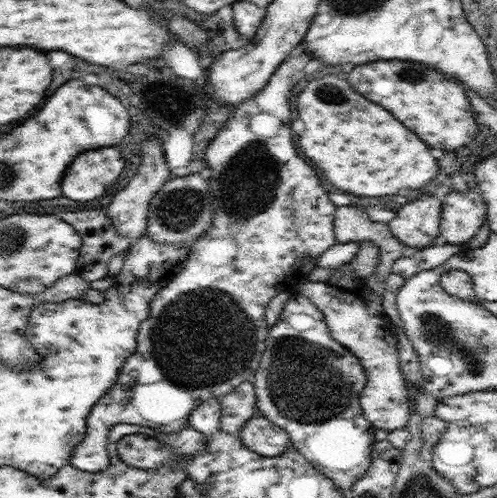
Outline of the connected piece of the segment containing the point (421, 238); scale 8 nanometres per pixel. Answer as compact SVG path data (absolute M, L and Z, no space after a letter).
M431 194L396 208L396 217L388 224L392 234L408 248L423 249L440 241L442 203Z

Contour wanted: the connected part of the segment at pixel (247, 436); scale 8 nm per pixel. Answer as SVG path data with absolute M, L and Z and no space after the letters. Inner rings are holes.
M260 414L250 418L239 435L250 450L262 456L278 456L290 446L288 433Z

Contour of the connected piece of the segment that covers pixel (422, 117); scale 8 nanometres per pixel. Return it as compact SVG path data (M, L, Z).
M398 60L356 65L347 76L350 86L372 102L382 104L428 146L456 152L478 134L479 119L470 104L467 90L448 73L418 61Z

